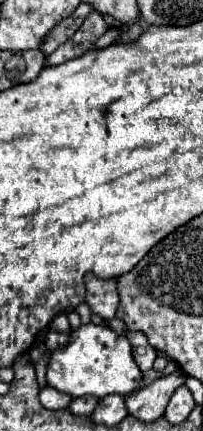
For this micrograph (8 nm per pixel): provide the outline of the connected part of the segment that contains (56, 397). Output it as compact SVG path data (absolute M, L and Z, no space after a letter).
M45 385L45 387L41 389L39 399L41 399L41 405L43 405L45 409L65 409L65 407L71 403L71 397L69 397L69 395L53 389L51 385Z

